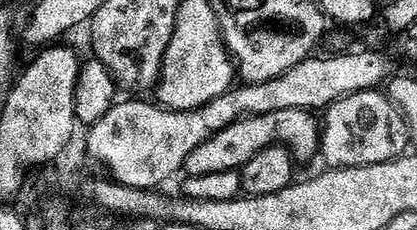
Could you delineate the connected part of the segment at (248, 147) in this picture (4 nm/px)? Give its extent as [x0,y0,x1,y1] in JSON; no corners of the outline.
[184,110,320,177]

